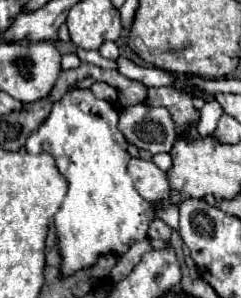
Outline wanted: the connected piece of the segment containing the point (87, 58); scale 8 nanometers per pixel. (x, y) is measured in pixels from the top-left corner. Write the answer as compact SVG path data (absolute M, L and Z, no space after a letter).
M79 48L79 50L77 50L77 56L81 58L81 62L94 64L95 66L99 66L99 68L105 68L105 70L117 70L117 62L107 60L107 58L101 56L97 50L85 52L83 48Z

